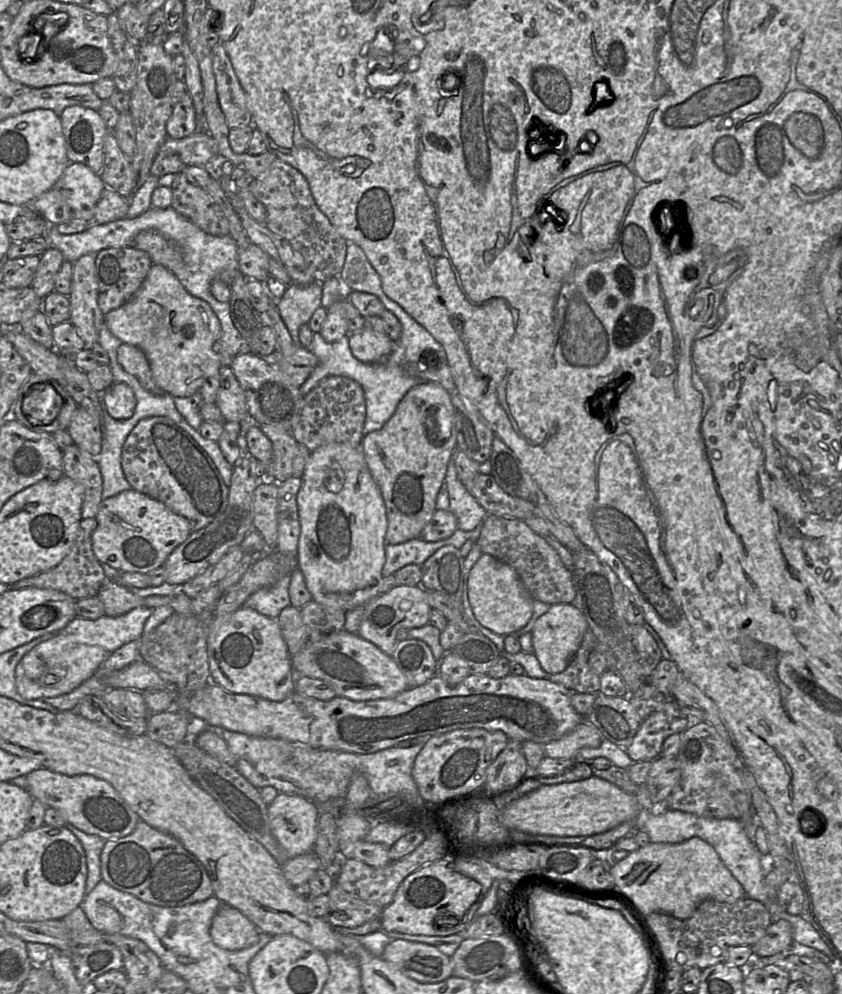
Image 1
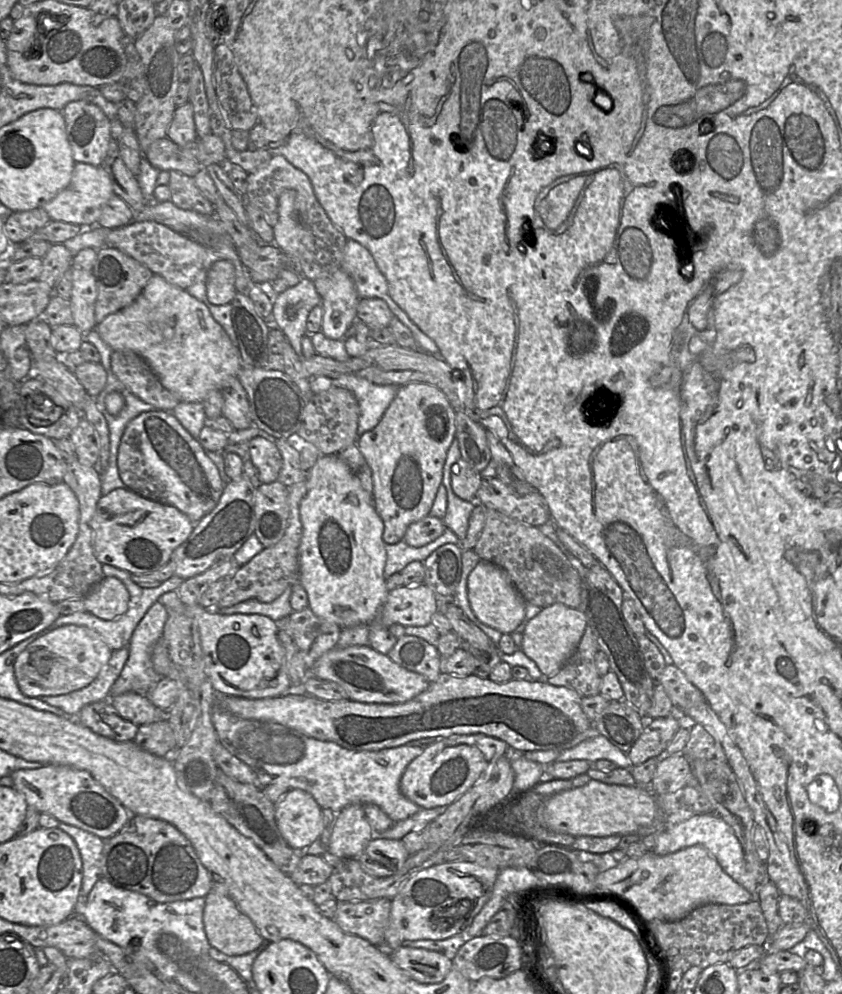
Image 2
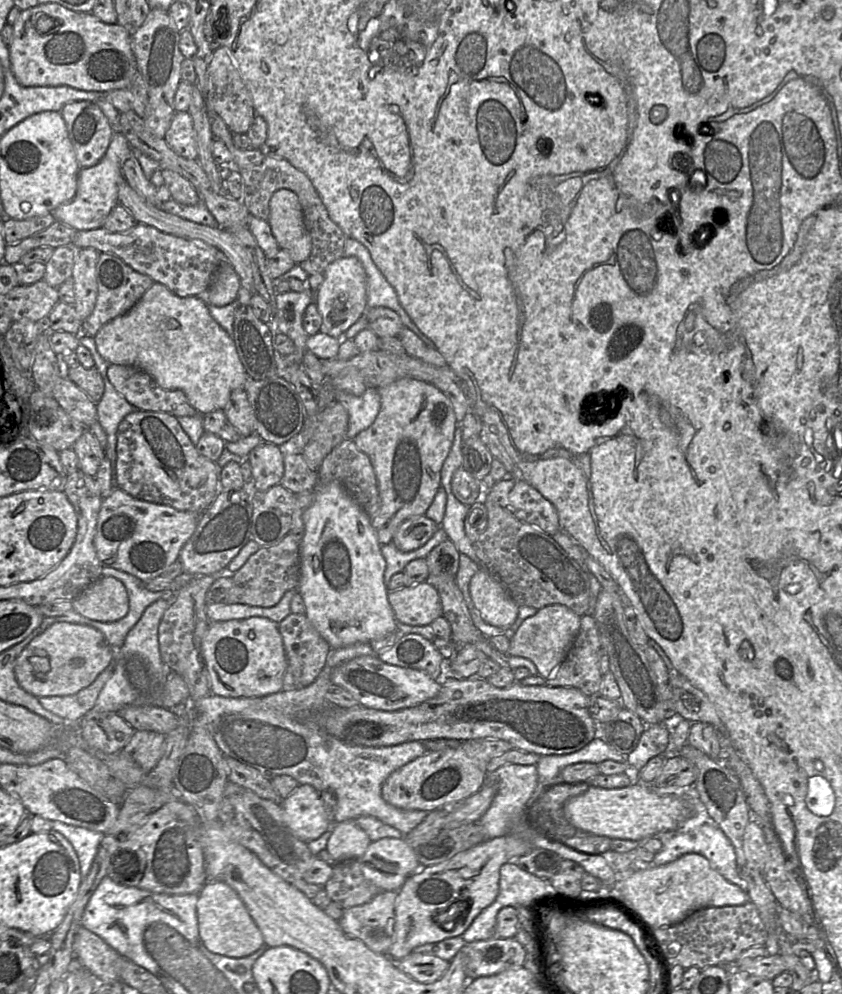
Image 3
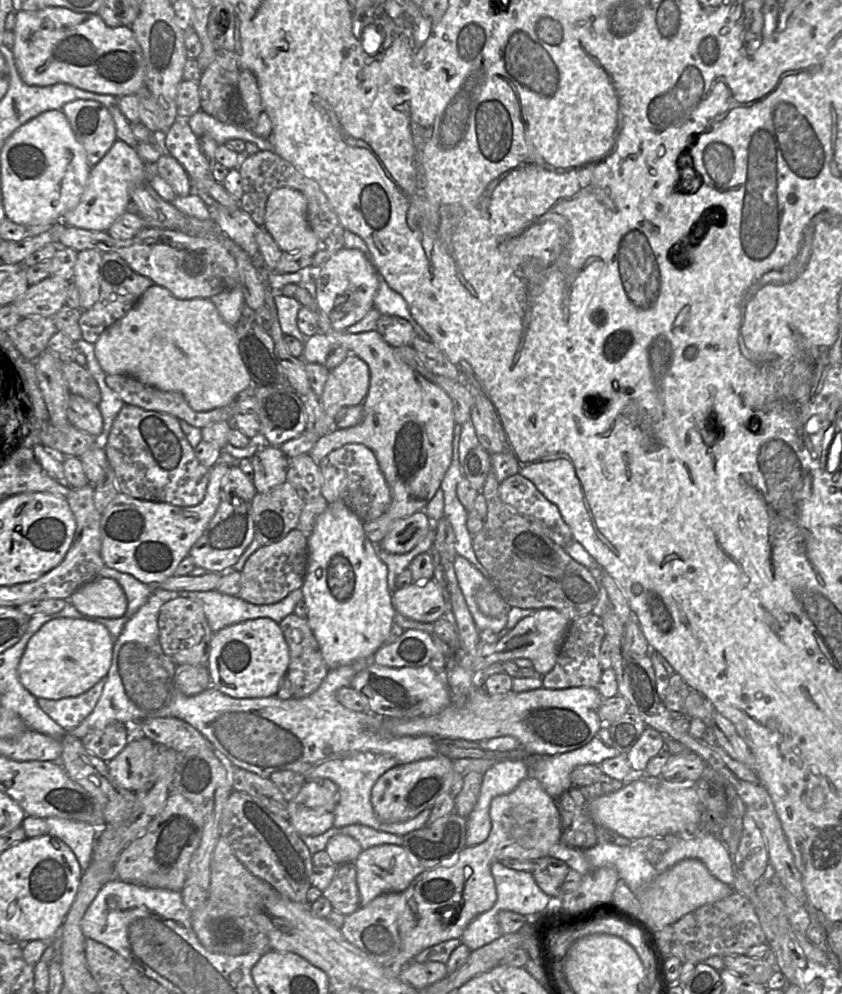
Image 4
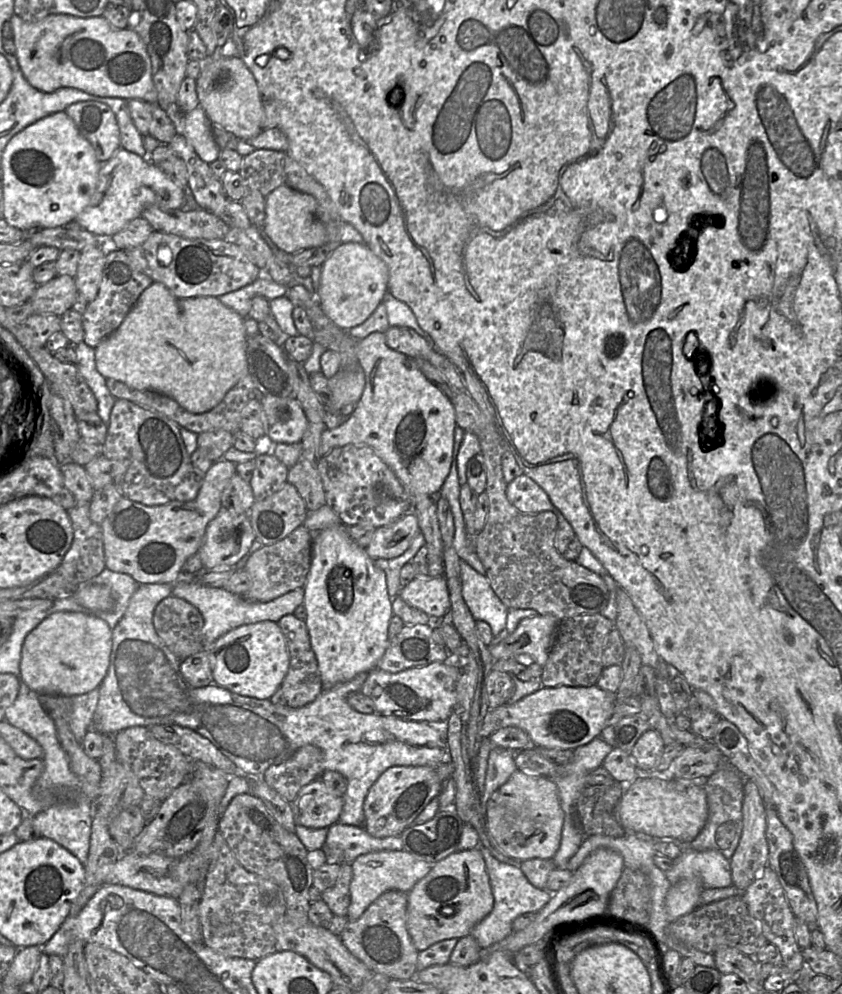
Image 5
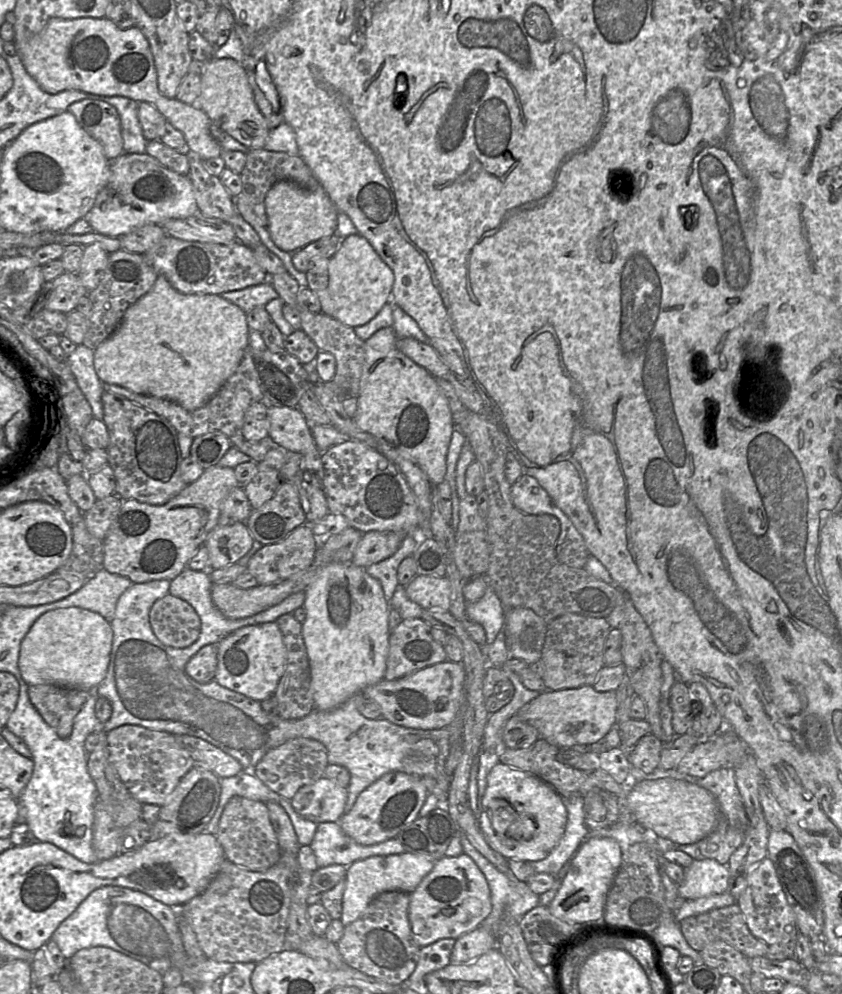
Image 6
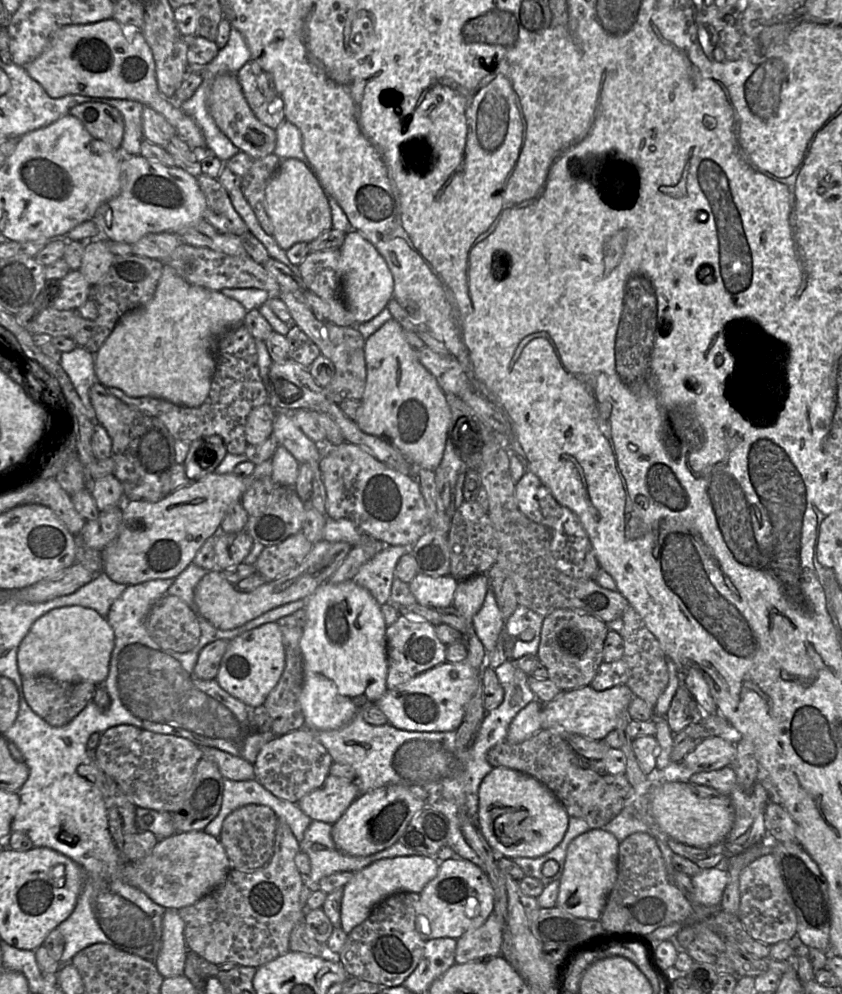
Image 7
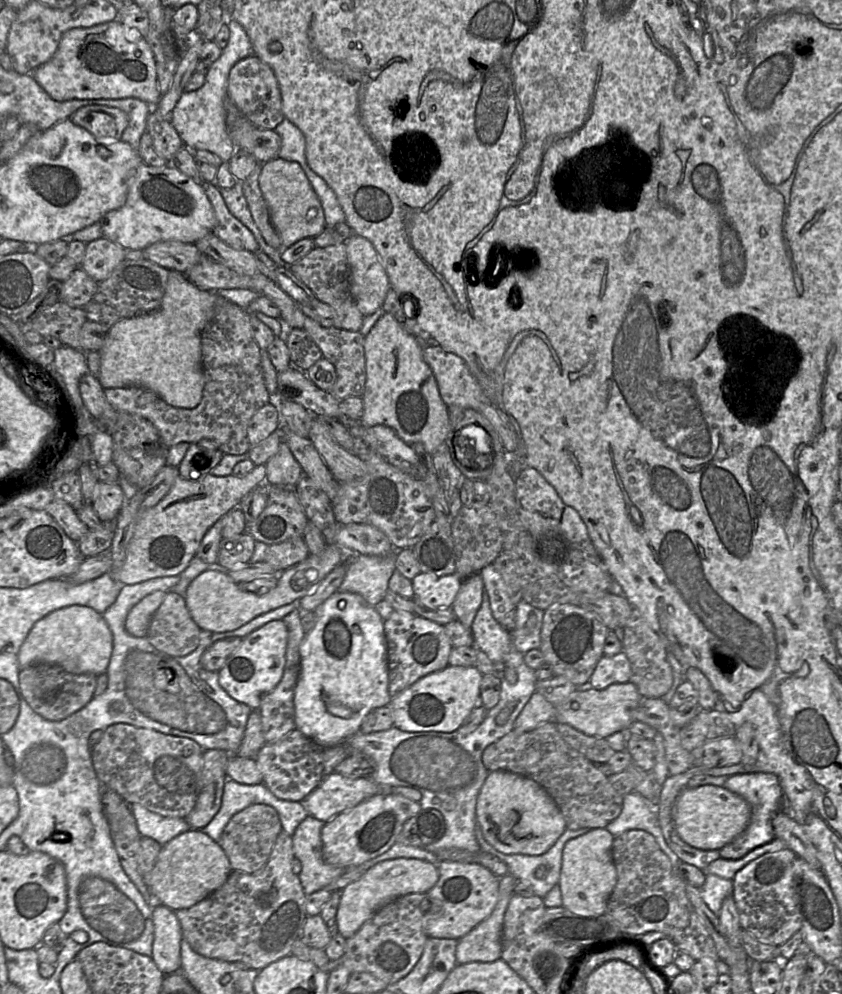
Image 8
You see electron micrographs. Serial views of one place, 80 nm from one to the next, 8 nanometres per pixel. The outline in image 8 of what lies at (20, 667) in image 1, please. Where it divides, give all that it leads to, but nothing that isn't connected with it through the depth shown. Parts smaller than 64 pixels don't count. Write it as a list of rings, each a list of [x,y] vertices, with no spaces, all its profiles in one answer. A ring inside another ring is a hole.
[[[72,605],[49,613],[33,625],[19,649],[18,664],[23,668],[33,664],[45,663],[60,666],[73,674],[91,673],[98,676],[107,671],[112,649],[112,633],[102,614],[87,606]]]

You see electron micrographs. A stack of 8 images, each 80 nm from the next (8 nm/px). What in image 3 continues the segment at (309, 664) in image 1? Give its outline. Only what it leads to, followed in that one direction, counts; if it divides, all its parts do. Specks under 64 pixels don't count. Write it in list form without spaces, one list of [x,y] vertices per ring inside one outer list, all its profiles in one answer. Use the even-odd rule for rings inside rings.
[[[377,655],[357,657],[338,665],[331,673],[331,681],[346,688],[360,705],[383,711],[417,706],[435,697],[441,689],[441,685],[426,672],[387,664]]]

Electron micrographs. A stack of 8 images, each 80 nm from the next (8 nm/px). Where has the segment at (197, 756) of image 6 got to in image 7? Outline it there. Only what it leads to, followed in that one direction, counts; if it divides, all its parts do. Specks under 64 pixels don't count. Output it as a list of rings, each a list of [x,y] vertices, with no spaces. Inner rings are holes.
[[[213,747],[200,748],[202,751],[202,758],[213,761],[224,779],[243,781],[255,778],[254,764],[245,759]]]

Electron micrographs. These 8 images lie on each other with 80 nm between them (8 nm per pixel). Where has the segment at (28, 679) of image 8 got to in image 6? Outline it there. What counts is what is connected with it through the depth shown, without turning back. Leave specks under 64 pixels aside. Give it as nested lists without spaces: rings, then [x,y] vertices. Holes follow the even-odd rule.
[[[53,684],[32,685],[28,688],[31,703],[61,738],[70,736],[74,718],[93,692]]]

